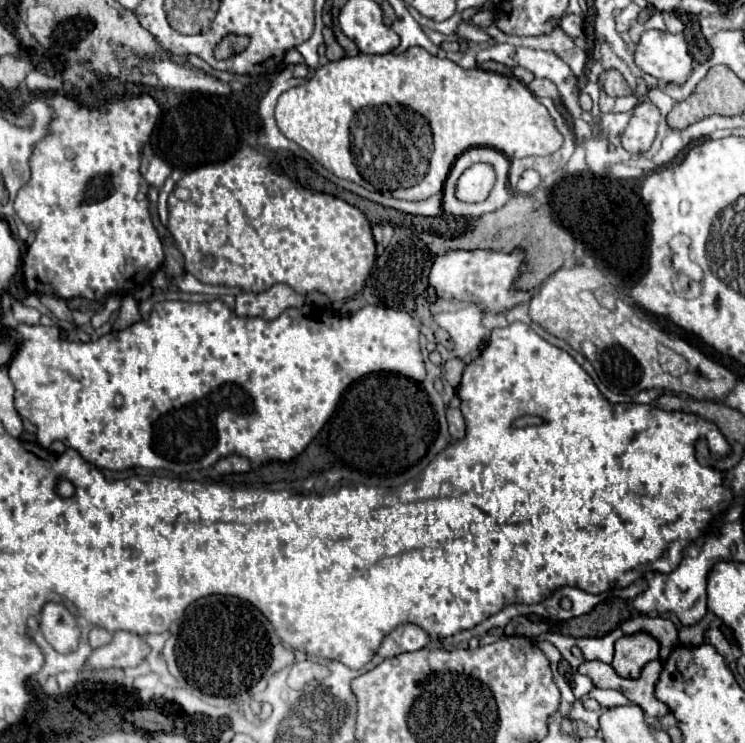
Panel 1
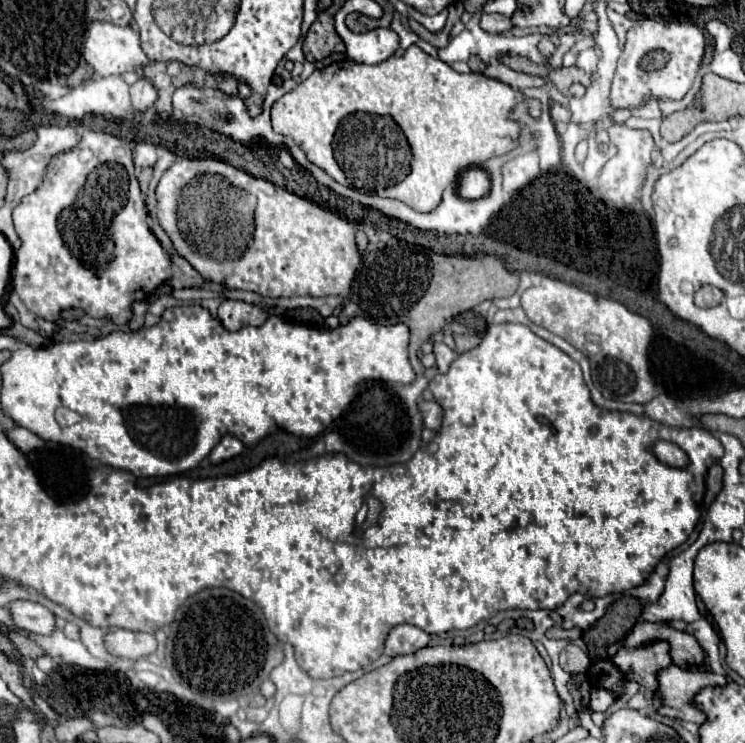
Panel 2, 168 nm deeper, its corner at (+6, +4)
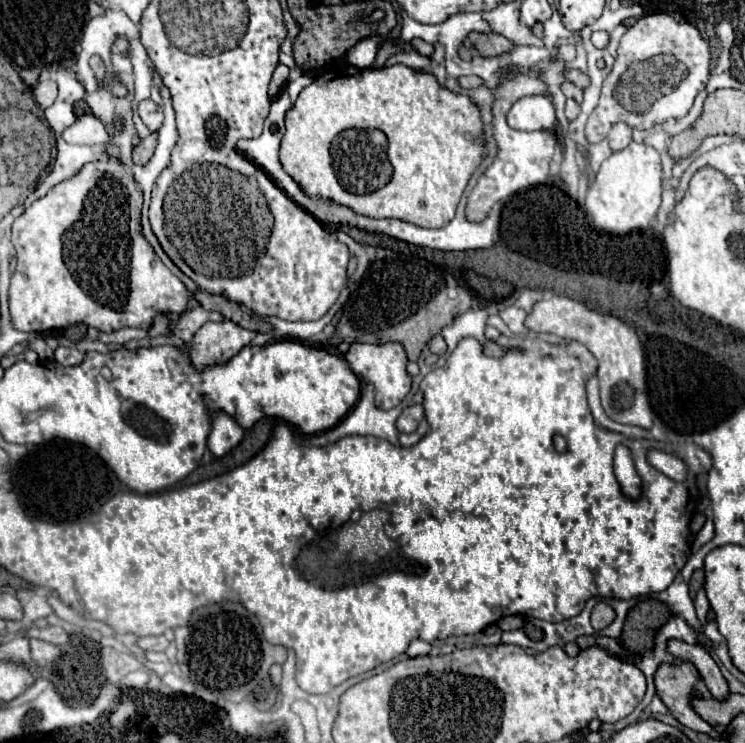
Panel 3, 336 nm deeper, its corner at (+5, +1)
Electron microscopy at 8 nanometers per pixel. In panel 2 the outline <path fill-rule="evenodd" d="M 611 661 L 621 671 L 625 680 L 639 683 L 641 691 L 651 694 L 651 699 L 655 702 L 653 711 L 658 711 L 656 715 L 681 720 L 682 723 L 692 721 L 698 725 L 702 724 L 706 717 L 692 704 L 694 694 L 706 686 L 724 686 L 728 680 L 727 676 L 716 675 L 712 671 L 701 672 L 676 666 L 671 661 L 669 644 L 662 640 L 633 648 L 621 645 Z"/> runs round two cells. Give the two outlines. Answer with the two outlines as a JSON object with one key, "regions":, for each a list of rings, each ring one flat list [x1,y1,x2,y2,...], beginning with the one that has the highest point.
{"regions":[[[662,640,633,648,621,645,611,661,621,671,625,680,639,683,641,691,649,694,658,687,657,671,673,664,669,644]],[[670,664,666,669,656,673,658,687,651,693,651,699,655,702,653,711,656,715,666,716,681,720,682,723,692,721,698,725,705,721,702,711,692,704,694,694,706,686,724,686,727,676,680,668]]]}

